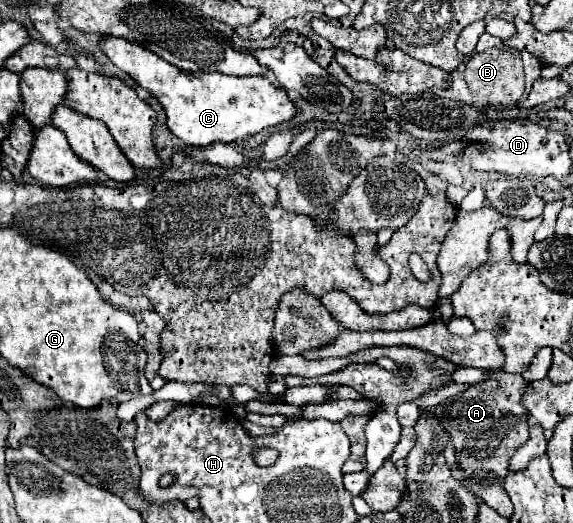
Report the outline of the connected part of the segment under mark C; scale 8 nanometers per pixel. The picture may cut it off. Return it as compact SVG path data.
M103 37L103 45L101 51L109 57L109 61L113 65L117 65L123 73L127 73L141 89L149 91L165 109L167 115L167 129L169 133L173 133L175 137L179 137L183 143L193 145L193 147L207 147L211 143L223 141L237 141L237 139L245 139L247 135L255 135L259 131L267 127L273 127L277 123L283 123L287 119L291 119L297 113L297 107L289 101L287 93L283 89L277 89L271 81L263 79L261 75L257 77L233 77L233 75L225 75L225 73L189 73L189 71L181 71L175 65L163 61L161 57L155 57L155 53L151 53L149 49L137 45L137 43L129 43L125 39L117 39L117 37Z

